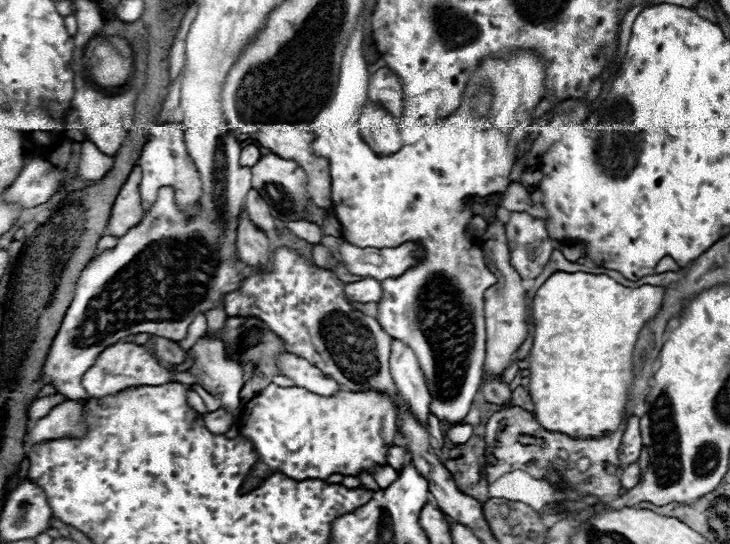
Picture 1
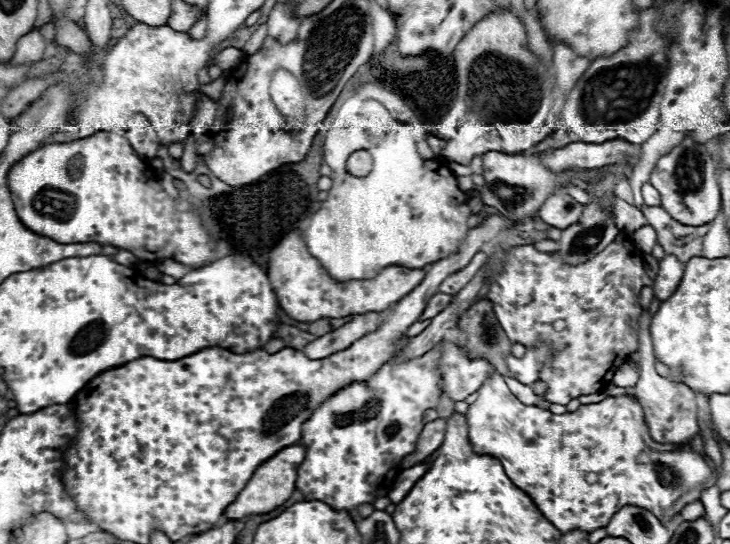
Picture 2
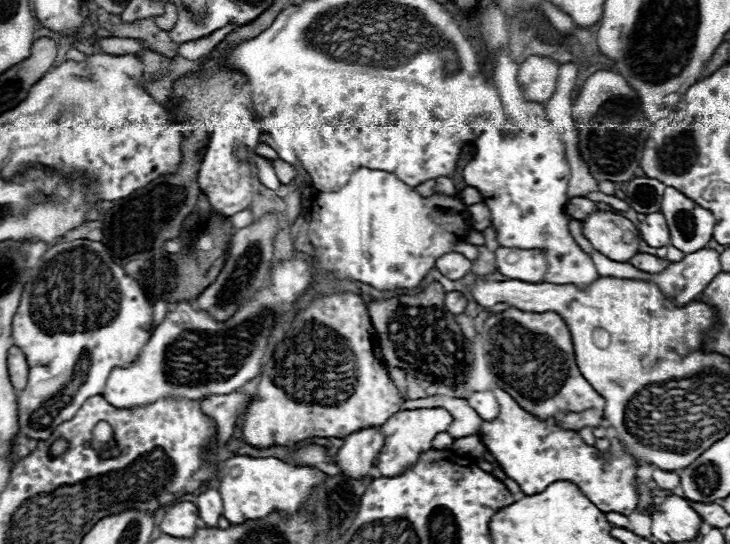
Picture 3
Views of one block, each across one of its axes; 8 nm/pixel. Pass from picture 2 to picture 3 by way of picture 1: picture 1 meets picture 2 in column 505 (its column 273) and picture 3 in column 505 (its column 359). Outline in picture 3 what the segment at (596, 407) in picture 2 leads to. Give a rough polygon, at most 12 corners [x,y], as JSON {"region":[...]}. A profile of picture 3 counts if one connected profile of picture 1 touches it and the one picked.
{"region":[[506,392],[480,440],[526,496],[574,482],[602,512],[638,506],[638,464],[584,444]]}

